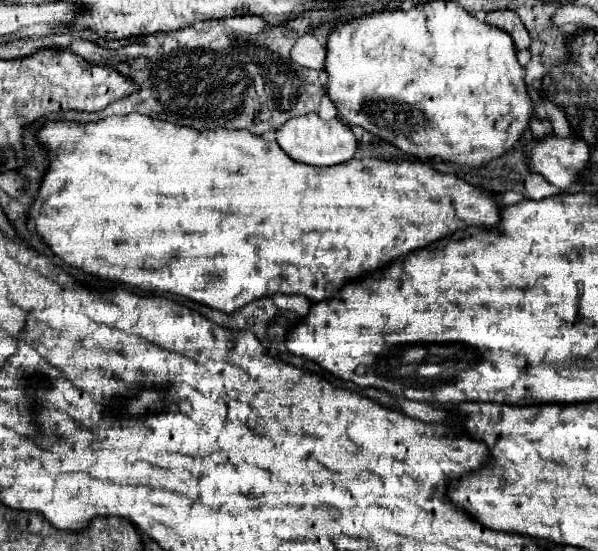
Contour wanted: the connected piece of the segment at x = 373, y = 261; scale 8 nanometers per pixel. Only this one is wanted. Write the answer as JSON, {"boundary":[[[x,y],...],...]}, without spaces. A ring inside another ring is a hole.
{"boundary":[[[132,112],[126,116],[110,116],[100,122],[44,122],[38,132],[36,140],[40,148],[46,152],[48,168],[38,188],[36,200],[28,208],[28,222],[34,226],[36,234],[42,242],[52,250],[54,256],[64,260],[68,266],[80,270],[82,274],[90,274],[98,280],[116,280],[130,288],[144,290],[144,292],[170,292],[178,296],[186,296],[194,302],[206,304],[210,308],[222,312],[234,312],[258,298],[272,296],[276,292],[270,290],[270,280],[282,278],[282,292],[284,294],[302,294],[310,300],[326,300],[340,288],[340,284],[362,276],[364,272],[372,272],[376,268],[384,268],[390,260],[408,254],[412,250],[420,250],[438,242],[444,236],[450,236],[456,230],[468,226],[494,226],[498,222],[500,206],[492,200],[494,194],[482,192],[464,180],[440,174],[432,170],[430,164],[420,162],[380,162],[376,158],[352,158],[338,166],[328,168],[312,168],[300,162],[294,162],[276,142],[266,142],[248,130],[196,130],[180,124],[170,124],[164,120],[152,120],[140,112]]]}

